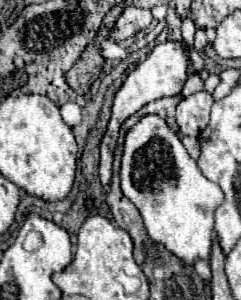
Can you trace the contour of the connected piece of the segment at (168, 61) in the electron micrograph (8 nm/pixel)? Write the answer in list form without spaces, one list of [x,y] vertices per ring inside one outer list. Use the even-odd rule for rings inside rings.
[[[163,42],[157,44],[143,62],[139,62],[125,78],[125,82],[121,84],[121,88],[115,94],[113,100],[113,108],[111,108],[111,118],[109,118],[109,126],[105,130],[105,136],[101,140],[99,152],[101,152],[101,160],[99,160],[99,178],[101,184],[107,186],[111,180],[111,162],[113,162],[113,150],[115,150],[115,142],[117,142],[117,134],[119,134],[119,126],[133,116],[137,110],[141,110],[145,104],[159,100],[163,96],[177,96],[183,90],[183,84],[187,80],[187,58],[183,54],[183,48],[179,42]]]

